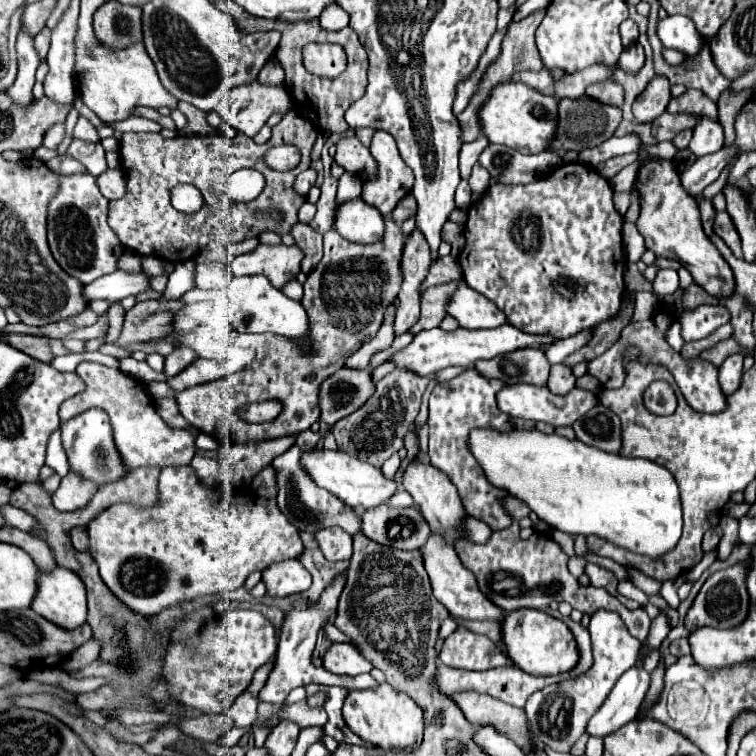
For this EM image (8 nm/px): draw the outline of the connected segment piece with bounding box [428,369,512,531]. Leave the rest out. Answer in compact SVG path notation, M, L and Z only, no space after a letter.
M474 369L464 371L456 379L438 383L430 395L430 413L428 413L428 429L430 429L430 463L444 471L450 481L456 485L466 515L480 519L490 525L490 529L498 531L500 527L510 527L512 519L504 511L500 497L504 497L504 491L498 491L492 483L486 481L484 471L480 469L478 461L470 457L468 451L468 433L474 427L486 427L486 429L498 429L498 431L510 431L512 423L506 413L502 413L496 407L496 393L504 387L498 379L486 379Z

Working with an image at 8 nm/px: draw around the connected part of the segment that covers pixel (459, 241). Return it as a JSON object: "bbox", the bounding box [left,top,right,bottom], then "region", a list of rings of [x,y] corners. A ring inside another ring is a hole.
{"bbox":[442,221,464,257],"region":[[[446,221],[444,231],[442,231],[442,239],[452,245],[452,255],[454,255],[454,257],[456,257],[456,255],[462,251],[462,247],[464,247],[462,229],[460,229],[456,223],[452,223],[452,221]]]}

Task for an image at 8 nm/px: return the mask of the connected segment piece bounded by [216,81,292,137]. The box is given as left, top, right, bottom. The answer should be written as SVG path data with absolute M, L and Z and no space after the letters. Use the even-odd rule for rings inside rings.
M258 81L232 89L216 107L226 123L248 137L254 137L272 113L286 113L290 109L291 97L282 87L268 87Z

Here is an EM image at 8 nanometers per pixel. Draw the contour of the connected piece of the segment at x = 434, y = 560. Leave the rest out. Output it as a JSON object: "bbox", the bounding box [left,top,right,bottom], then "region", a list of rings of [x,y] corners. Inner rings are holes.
{"bbox":[420,533,504,621],"region":[[[430,533],[428,541],[424,547],[420,547],[422,559],[424,559],[424,567],[426,573],[430,577],[430,585],[432,585],[432,593],[434,597],[450,611],[452,617],[462,617],[462,619],[494,619],[500,621],[504,617],[502,609],[496,607],[494,603],[490,603],[476,585],[474,575],[460,563],[454,547],[448,547],[448,543],[444,543],[444,539],[440,539],[440,535]]]}

